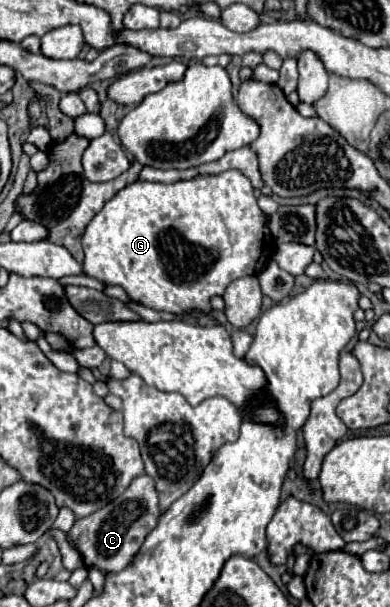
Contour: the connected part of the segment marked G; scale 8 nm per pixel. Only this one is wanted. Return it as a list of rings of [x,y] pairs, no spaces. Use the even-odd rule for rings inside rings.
[[[231,169],[231,171],[225,171],[225,173],[215,175],[215,177],[201,175],[201,177],[195,177],[191,181],[177,181],[171,185],[169,183],[149,183],[149,181],[135,181],[135,183],[127,185],[113,199],[109,199],[105,203],[105,207],[87,225],[87,229],[83,233],[83,251],[85,251],[83,267],[85,267],[85,275],[95,277],[95,279],[103,281],[105,285],[121,285],[129,293],[131,299],[141,301],[145,307],[151,307],[157,311],[169,311],[169,313],[189,313],[191,309],[199,309],[203,313],[209,313],[209,309],[211,309],[209,299],[213,295],[223,295],[225,287],[233,279],[259,273],[267,265],[267,261],[271,259],[273,249],[275,249],[275,241],[273,241],[271,231],[267,227],[267,217],[257,205],[257,199],[253,195],[253,187],[251,187],[249,179],[241,171]]]

